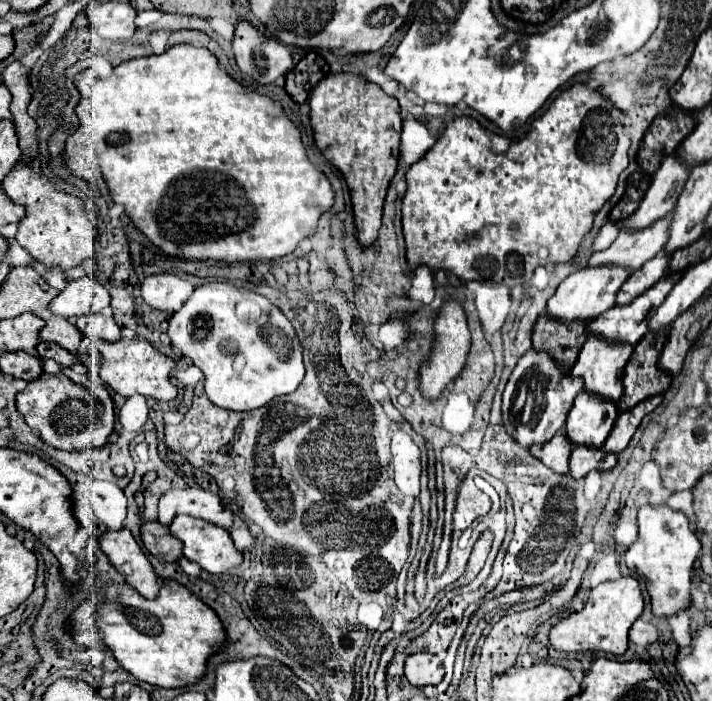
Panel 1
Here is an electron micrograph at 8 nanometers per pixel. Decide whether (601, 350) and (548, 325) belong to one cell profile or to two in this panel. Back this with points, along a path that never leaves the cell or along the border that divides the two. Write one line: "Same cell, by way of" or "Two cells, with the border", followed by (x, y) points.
Two cells, with the border (571, 371), (575, 364), (575, 359), (577, 359), (589, 335)

